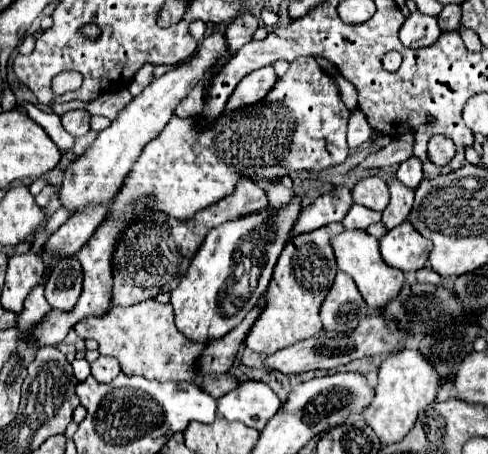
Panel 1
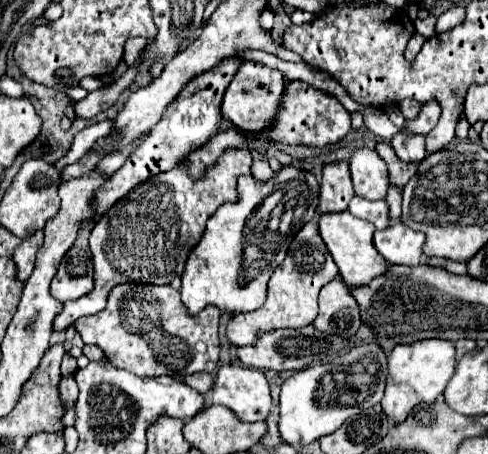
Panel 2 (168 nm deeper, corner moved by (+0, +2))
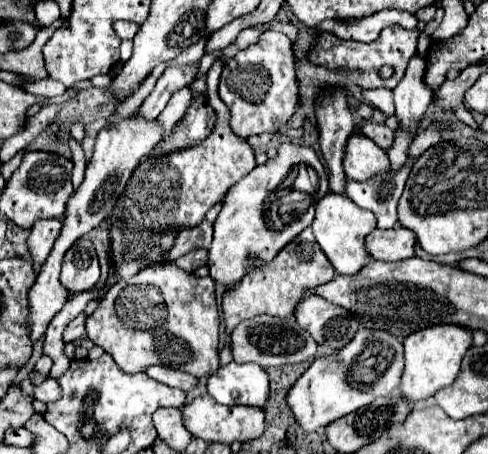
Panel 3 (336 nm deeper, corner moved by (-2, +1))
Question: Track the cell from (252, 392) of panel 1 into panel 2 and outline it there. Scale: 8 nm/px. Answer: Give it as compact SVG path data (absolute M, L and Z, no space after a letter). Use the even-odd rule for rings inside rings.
M224 365L212 387L214 405L228 407L240 421L266 421L270 413L268 381L260 369Z

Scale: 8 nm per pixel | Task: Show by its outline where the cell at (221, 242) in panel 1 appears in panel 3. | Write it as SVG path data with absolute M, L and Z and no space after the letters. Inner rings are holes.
M294 142L280 144L278 154L274 158L270 158L268 164L256 166L238 184L234 184L224 198L224 206L222 206L222 210L214 222L214 240L212 240L212 246L208 250L210 252L208 268L210 268L210 276L216 282L222 282L226 288L236 286L242 280L242 276L246 272L250 272L250 268L252 268L250 254L256 254L264 260L272 260L280 248L284 248L294 236L298 236L314 220L314 212L304 212L302 218L296 218L296 222L292 222L294 226L284 226L282 230L270 230L268 228L264 202L284 182L284 178L288 176L288 172L292 170L294 164L306 164L318 174L318 192L330 190L328 172L326 172L324 164L320 162L320 158L312 146L300 146Z

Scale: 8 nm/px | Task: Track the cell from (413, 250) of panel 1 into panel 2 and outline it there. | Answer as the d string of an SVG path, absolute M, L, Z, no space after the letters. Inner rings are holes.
M394 223L388 229L374 233L374 245L390 265L416 267L422 261L424 235L404 227L404 223Z

